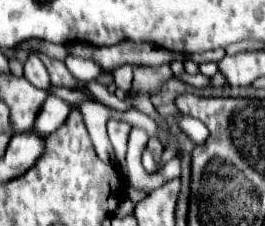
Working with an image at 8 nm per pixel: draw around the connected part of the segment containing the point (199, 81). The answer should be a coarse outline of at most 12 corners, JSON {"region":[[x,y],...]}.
{"region":[[201,73],[179,75],[180,80],[195,86],[210,86],[210,77]]}

